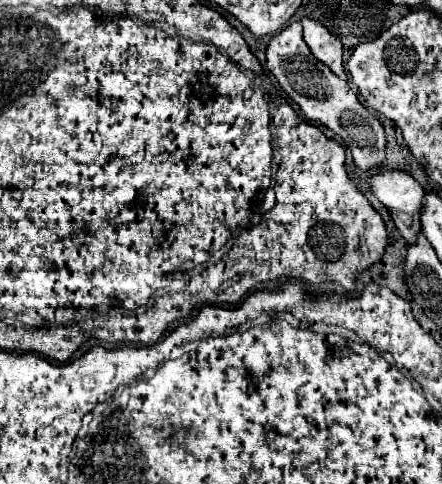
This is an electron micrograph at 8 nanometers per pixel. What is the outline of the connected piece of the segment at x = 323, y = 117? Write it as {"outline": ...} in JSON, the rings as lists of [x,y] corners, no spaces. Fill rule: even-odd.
{"outline":[[[290,22],[284,30],[278,30],[266,48],[266,66],[268,70],[276,76],[284,92],[300,106],[304,118],[314,120],[330,128],[334,134],[342,138],[342,142],[352,150],[354,162],[360,170],[374,170],[382,166],[384,160],[384,146],[386,146],[386,136],[382,124],[368,112],[366,106],[360,104],[358,96],[352,92],[350,84],[340,80],[334,72],[328,72],[324,64],[320,64],[312,52],[308,52],[308,46],[302,40],[302,24],[300,22]],[[364,160],[374,160],[372,168],[366,168],[366,164],[360,164]]]}

